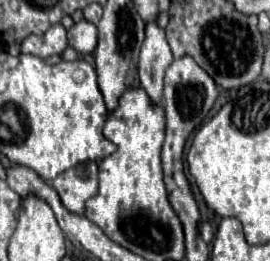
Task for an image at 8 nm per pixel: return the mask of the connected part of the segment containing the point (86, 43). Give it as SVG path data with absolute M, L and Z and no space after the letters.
M82 19L80 23L76 23L68 31L68 45L74 47L80 55L94 53L94 49L96 49L96 27L90 21Z

